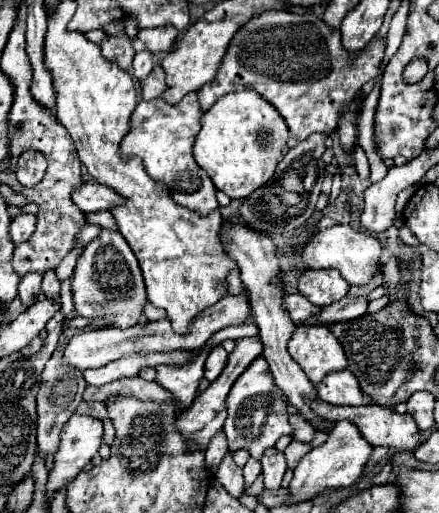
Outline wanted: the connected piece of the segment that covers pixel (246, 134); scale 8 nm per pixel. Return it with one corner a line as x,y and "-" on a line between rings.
254,90
232,92
202,114
202,130
194,142
194,158
218,190
226,192
232,200
240,200
274,176
288,136
290,132
284,118
260,94

